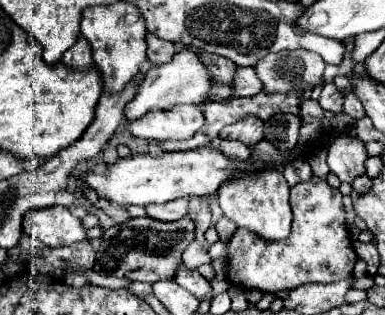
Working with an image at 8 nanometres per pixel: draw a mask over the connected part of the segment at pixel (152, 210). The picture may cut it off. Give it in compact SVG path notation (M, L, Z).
M177 199L177 201L169 201L163 205L149 205L145 207L147 217L157 219L157 221L177 221L181 217L187 215L187 199Z

